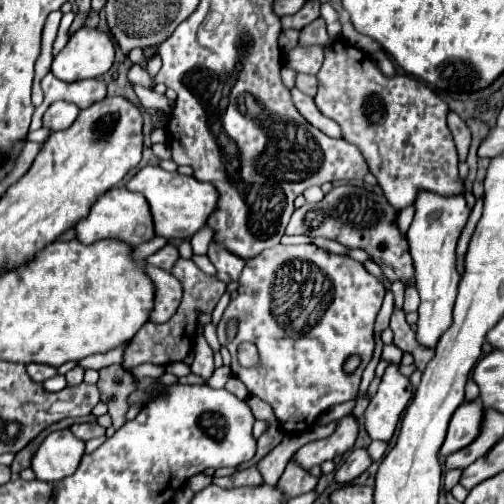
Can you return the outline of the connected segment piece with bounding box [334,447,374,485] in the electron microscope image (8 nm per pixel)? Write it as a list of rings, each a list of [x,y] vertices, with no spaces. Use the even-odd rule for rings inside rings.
[[[364,447],[352,449],[352,451],[348,453],[348,457],[344,459],[344,463],[336,469],[336,477],[334,477],[334,479],[336,479],[340,485],[350,483],[350,481],[356,479],[360,473],[364,473],[372,463],[374,463],[374,461],[372,461],[372,457],[368,455],[368,449],[364,449]]]

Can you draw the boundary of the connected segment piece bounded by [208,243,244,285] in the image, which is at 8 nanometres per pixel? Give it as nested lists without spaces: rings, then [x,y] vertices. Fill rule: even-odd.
[[[210,243],[208,257],[210,257],[210,261],[214,263],[214,267],[216,267],[216,277],[218,277],[220,281],[224,281],[226,285],[238,281],[238,277],[240,277],[240,273],[242,273],[242,267],[244,267],[244,259],[240,259],[240,257],[236,257],[236,255],[232,255],[232,253],[228,253],[224,247],[214,245],[214,243]]]

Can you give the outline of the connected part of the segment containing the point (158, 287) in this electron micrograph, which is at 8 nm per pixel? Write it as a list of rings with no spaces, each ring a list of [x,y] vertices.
[[[148,265],[146,269],[148,277],[154,283],[154,307],[150,311],[150,321],[154,323],[166,323],[178,309],[180,299],[182,299],[182,287],[180,281],[172,277],[172,273]]]

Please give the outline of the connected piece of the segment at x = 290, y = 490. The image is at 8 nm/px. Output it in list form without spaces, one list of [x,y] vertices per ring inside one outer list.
[[[288,463],[286,471],[282,473],[282,477],[278,479],[278,491],[282,491],[282,495],[286,499],[294,497],[294,495],[302,495],[306,491],[312,491],[316,487],[318,479],[312,477],[308,471],[302,471],[302,467],[298,467],[296,463]]]

